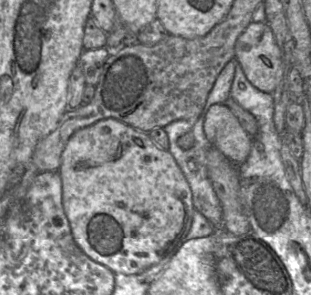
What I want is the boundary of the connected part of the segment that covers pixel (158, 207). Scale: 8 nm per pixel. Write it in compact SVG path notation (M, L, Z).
M107 118L76 131L68 140L61 156L58 169L62 180L62 204L68 218L72 236L79 248L93 261L109 268L114 274L135 275L160 262L186 236L191 224L195 207L190 185L169 150L161 149L148 132L139 131L117 119Z

